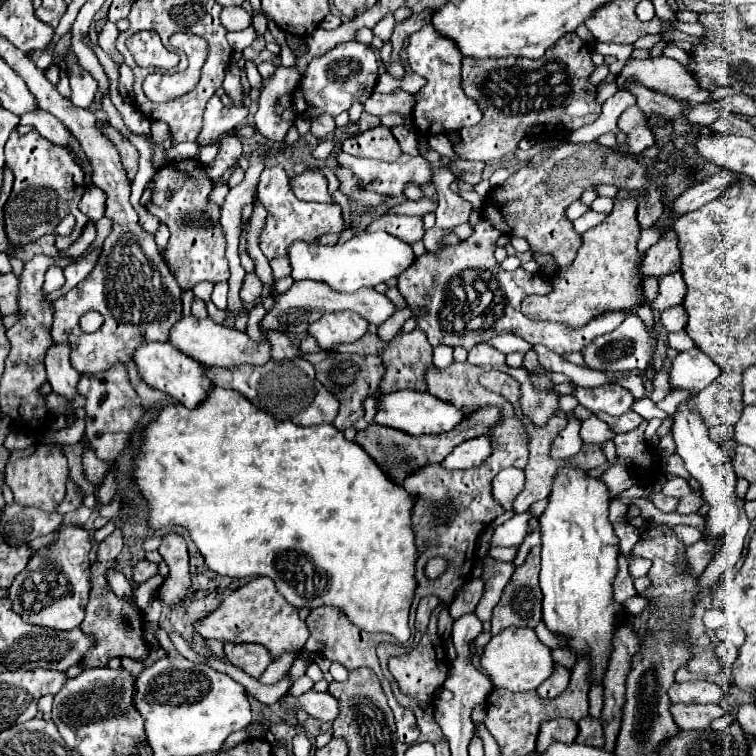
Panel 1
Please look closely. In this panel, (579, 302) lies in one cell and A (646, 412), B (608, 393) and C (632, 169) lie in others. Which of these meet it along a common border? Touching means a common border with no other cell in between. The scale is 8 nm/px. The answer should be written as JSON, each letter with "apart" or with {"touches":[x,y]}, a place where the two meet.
{"A":"apart","B":"apart","C":{"touches":[637,208]}}

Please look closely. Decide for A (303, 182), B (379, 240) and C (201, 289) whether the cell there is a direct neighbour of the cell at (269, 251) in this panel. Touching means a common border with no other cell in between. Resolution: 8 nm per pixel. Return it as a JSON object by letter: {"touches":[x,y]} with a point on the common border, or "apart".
{"A":{"touches":[302,199]},"B":{"touches":[296,241]},"C":"apart"}

